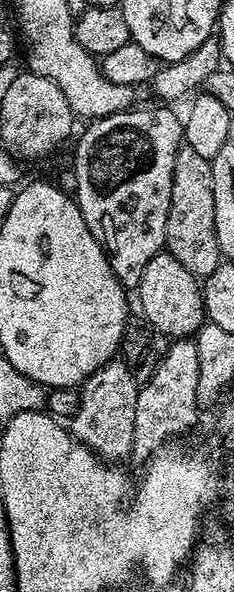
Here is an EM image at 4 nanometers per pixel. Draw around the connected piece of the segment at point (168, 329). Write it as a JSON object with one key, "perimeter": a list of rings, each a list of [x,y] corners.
{"perimeter":[[[163,253],[152,257],[142,271],[142,280],[136,288],[138,299],[142,302],[142,311],[146,319],[162,335],[170,335],[171,340],[197,336],[207,322],[206,306],[202,300],[202,287],[199,280],[176,257]]]}

